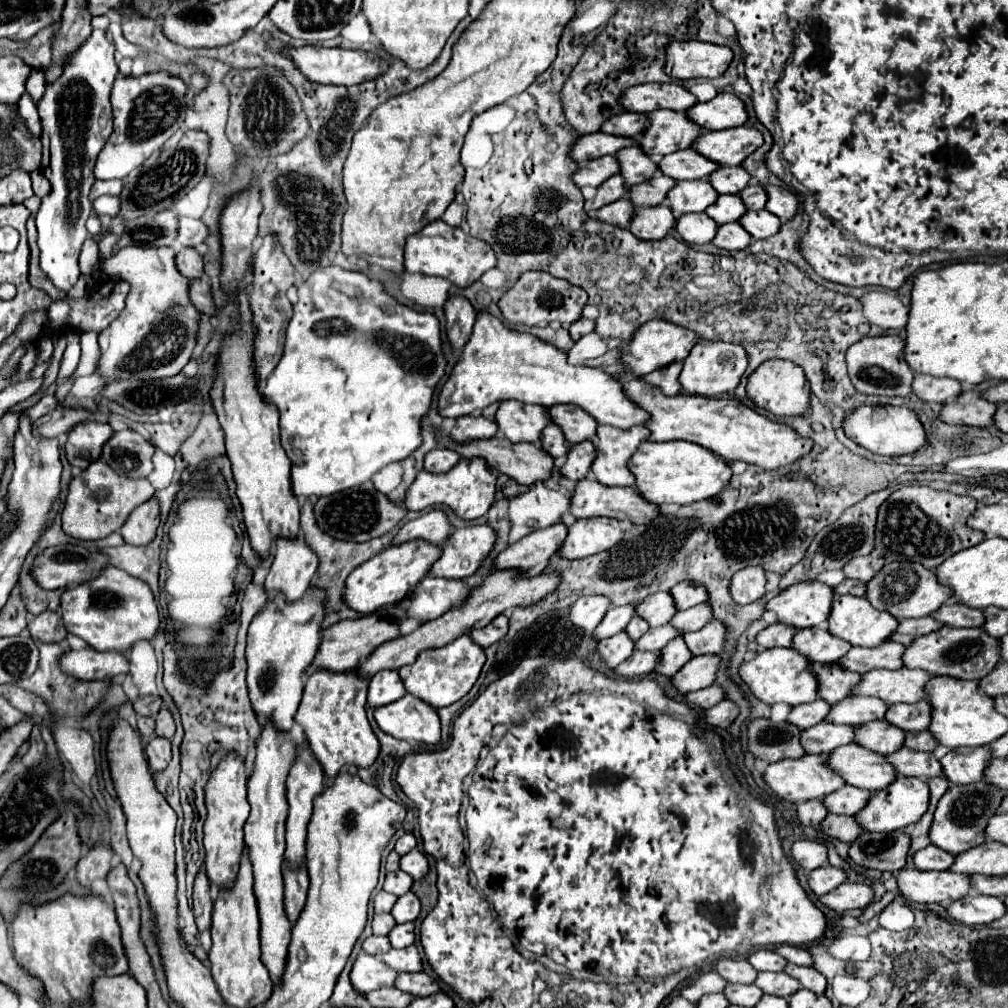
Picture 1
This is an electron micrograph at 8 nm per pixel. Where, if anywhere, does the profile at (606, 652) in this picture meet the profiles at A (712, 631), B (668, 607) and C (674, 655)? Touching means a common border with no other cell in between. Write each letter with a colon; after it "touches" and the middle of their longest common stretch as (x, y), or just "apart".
A: apart
B: apart
C: apart

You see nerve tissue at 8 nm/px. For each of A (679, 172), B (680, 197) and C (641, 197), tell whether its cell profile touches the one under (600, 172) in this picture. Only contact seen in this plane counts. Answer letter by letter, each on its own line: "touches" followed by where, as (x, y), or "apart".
A: apart
B: apart
C: apart

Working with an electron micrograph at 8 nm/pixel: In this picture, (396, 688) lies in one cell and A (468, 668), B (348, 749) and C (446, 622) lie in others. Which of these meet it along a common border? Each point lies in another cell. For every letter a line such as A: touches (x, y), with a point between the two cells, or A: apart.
A: touches (402, 682)
B: touches (367, 691)
C: touches (384, 670)

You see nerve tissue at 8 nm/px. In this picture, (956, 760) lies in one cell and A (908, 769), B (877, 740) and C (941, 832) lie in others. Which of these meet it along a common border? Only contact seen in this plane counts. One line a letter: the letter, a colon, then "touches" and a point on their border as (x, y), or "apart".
A: touches (941, 766)
B: apart
C: touches (966, 784)

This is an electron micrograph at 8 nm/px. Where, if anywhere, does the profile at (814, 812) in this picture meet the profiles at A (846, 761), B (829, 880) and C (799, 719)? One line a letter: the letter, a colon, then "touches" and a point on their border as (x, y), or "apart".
A: apart
B: apart
C: apart

